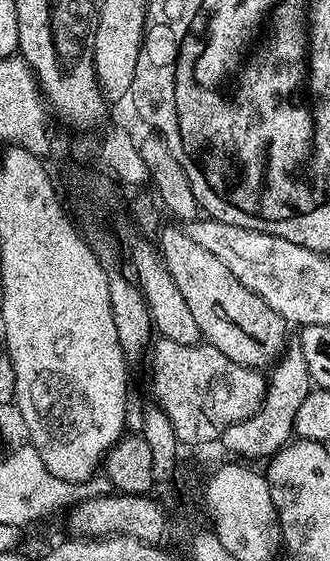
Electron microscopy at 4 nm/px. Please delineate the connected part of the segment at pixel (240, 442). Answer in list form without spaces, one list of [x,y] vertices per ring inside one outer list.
[[[298,344],[287,345],[282,357],[274,363],[269,371],[266,398],[262,402],[262,407],[248,420],[242,420],[240,424],[232,424],[232,428],[225,430],[220,439],[220,446],[223,446],[230,456],[238,460],[250,460],[246,458],[269,460],[273,458],[283,446],[295,437],[296,412],[299,411],[300,404],[304,404],[304,396],[308,396],[311,389],[312,383],[308,367],[304,362],[304,352]]]

